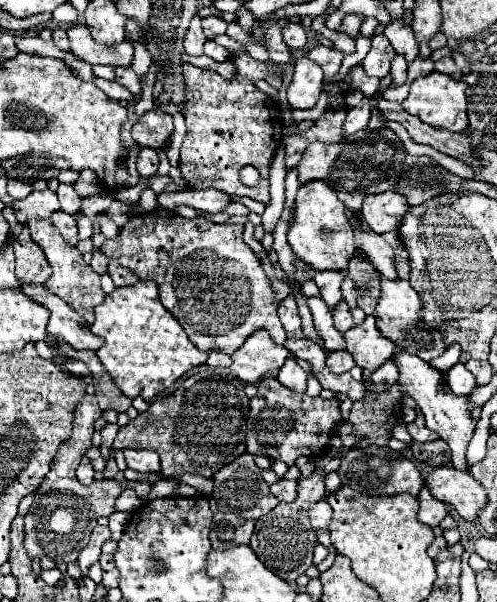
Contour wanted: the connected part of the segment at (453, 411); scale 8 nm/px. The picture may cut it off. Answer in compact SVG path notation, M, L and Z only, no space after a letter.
M395 344L395 354L391 356L391 360L397 364L399 368L399 390L405 396L411 396L419 410L425 416L427 426L439 434L439 438L443 438L449 448L451 448L451 462L453 468L457 470L465 470L467 468L467 458L465 458L465 450L467 444L473 436L475 430L475 422L471 420L471 414L467 410L467 398L459 398L451 392L451 388L447 386L443 372L433 368L429 362L423 362L419 356L413 356L409 352L405 352L403 348L399 348L399 344Z

